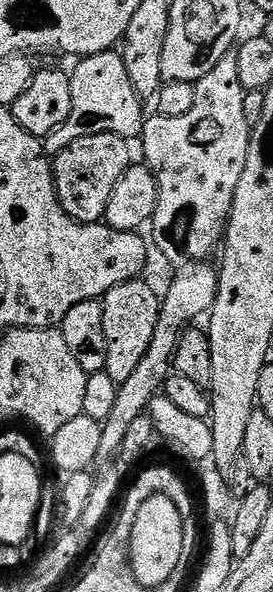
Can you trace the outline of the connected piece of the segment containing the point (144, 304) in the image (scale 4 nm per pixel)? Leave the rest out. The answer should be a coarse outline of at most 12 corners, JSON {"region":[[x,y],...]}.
{"region":[[145,280],[100,303],[103,373],[120,384],[155,336],[162,299]]}

